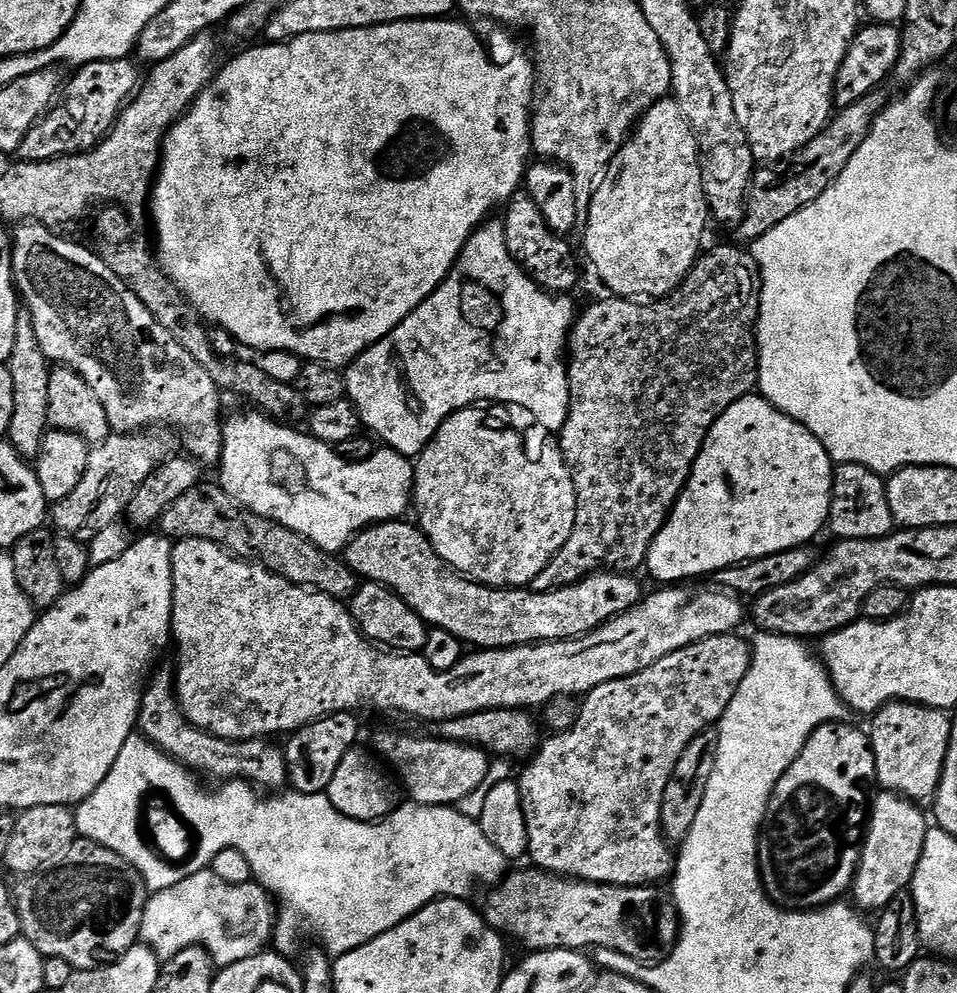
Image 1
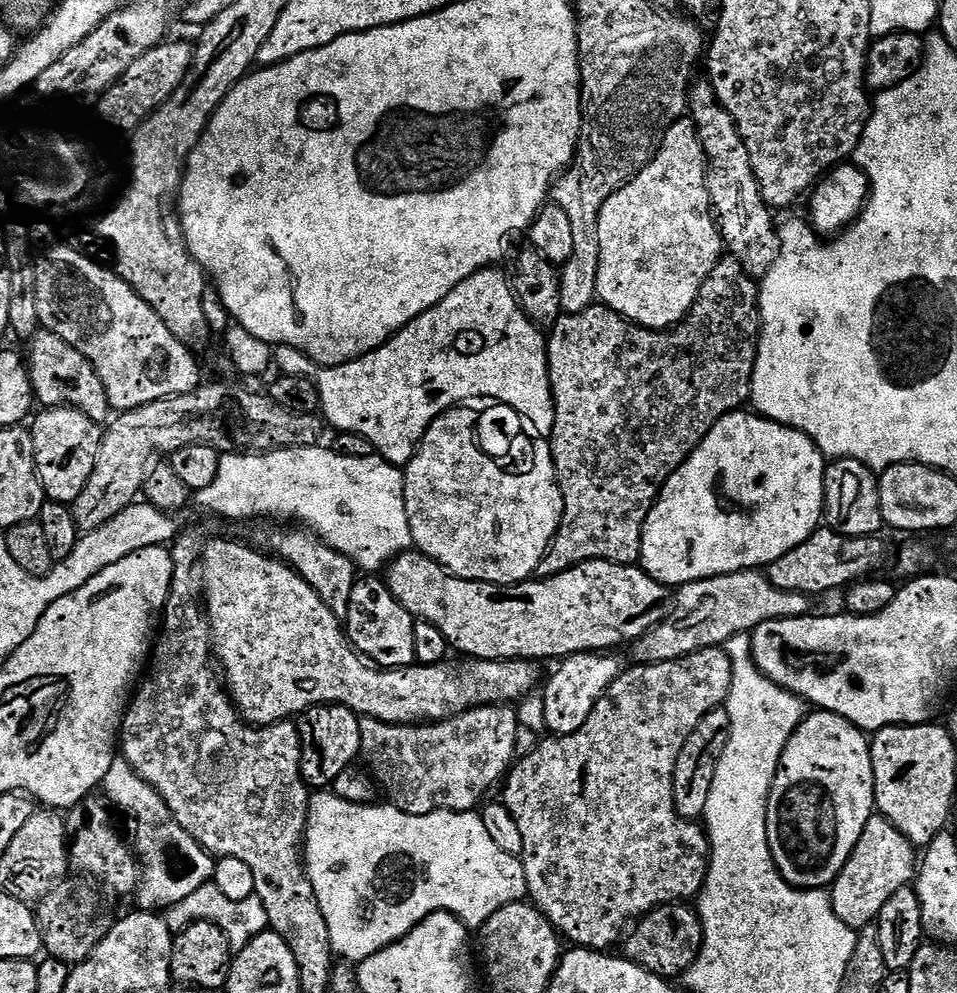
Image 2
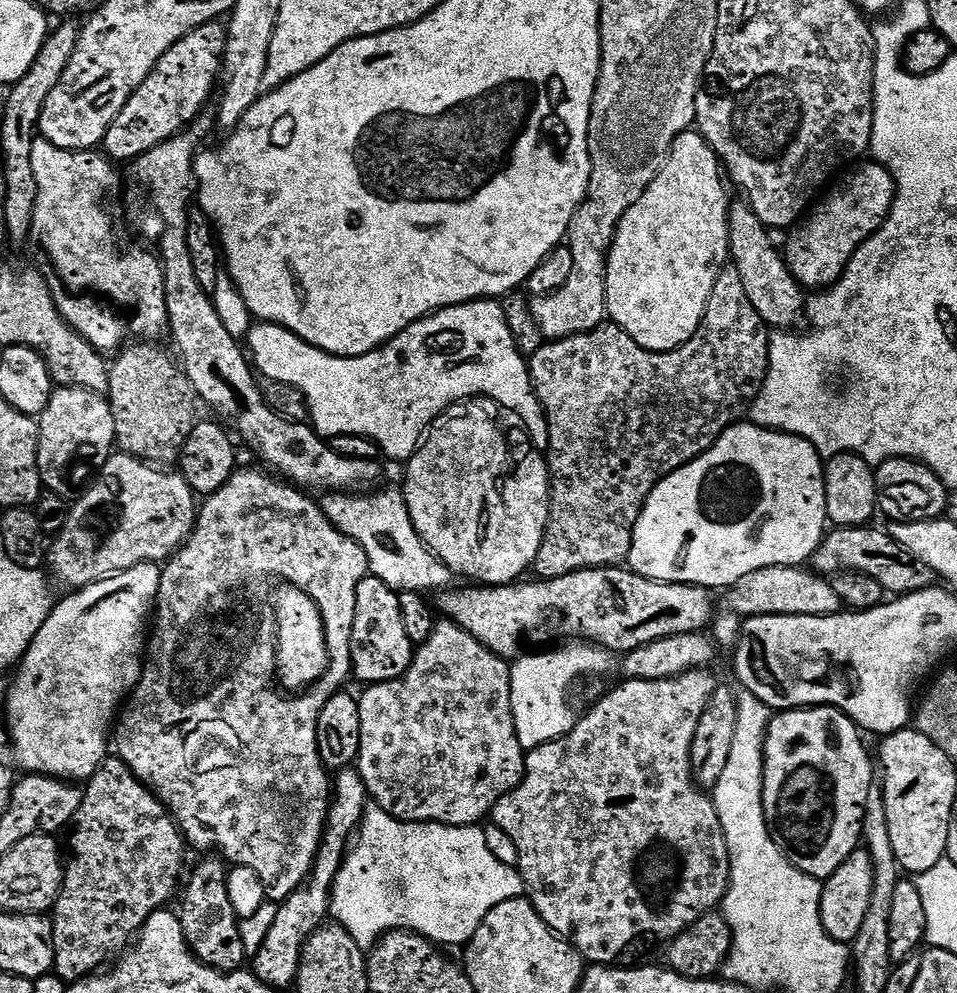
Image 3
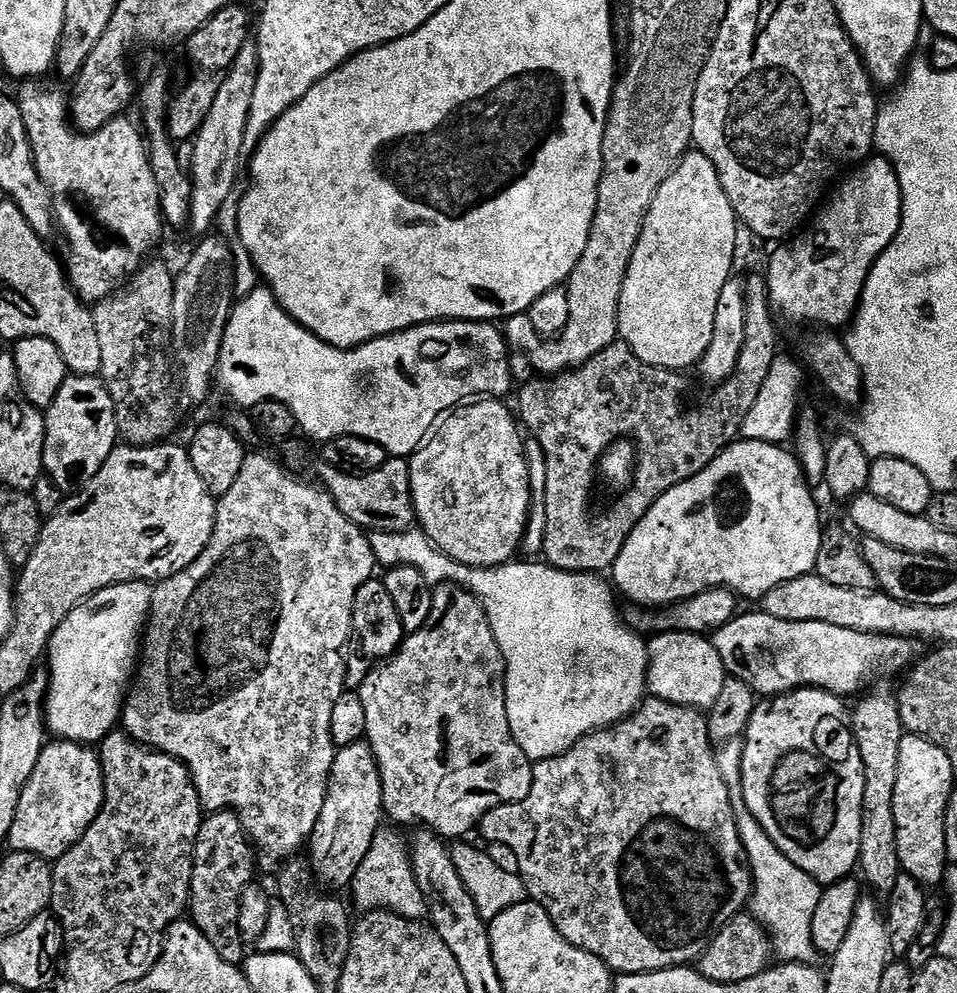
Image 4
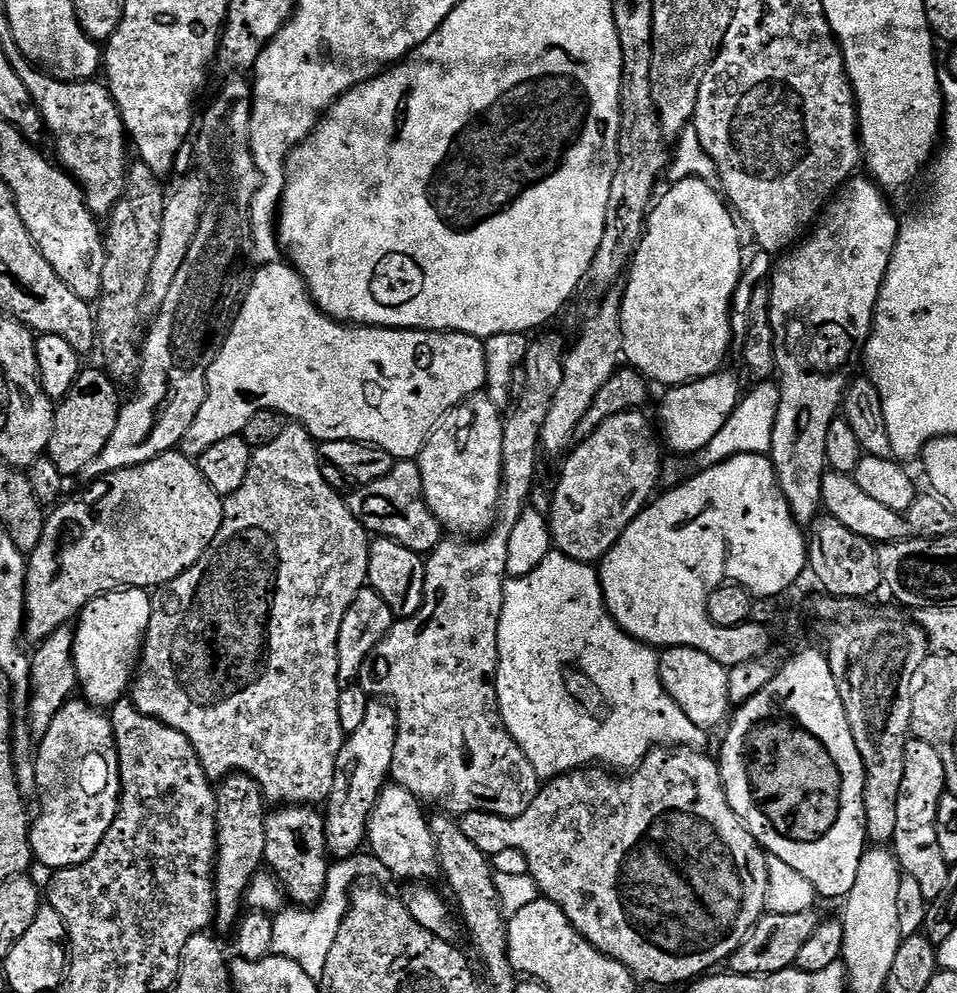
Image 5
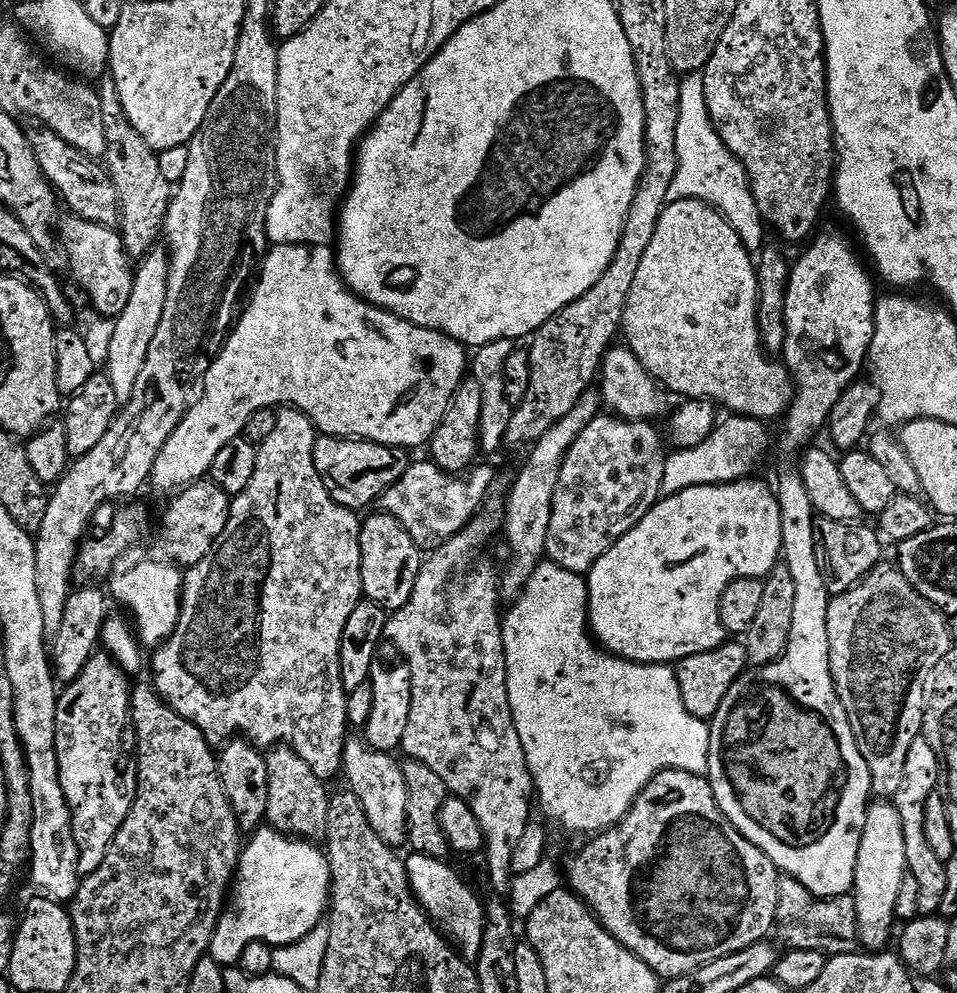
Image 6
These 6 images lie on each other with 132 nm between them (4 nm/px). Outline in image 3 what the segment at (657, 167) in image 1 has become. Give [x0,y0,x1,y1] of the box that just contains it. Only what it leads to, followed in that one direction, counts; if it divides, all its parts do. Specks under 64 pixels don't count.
[607,131,730,352]

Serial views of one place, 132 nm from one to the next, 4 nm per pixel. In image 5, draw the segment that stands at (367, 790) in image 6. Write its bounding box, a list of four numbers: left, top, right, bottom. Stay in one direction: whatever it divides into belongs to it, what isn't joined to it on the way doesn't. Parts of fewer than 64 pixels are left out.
[368,783,441,882]

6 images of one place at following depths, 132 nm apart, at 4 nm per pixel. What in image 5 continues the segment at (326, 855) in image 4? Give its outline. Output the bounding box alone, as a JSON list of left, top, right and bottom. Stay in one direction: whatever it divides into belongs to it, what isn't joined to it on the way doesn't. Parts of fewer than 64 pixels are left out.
[326,698,397,861]

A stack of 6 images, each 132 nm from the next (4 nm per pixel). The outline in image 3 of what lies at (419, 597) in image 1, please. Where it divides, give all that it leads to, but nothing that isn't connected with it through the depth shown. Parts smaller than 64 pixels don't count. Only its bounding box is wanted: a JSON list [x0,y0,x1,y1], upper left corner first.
[435,566,713,662]

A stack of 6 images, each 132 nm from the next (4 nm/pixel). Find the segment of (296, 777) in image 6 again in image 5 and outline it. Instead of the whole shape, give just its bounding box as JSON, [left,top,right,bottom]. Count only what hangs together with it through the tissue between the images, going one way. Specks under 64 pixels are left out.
[264,805,330,906]

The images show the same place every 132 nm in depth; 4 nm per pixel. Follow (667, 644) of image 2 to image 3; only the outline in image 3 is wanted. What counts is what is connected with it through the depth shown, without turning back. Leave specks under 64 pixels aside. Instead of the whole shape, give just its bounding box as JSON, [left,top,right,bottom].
[727,566,842,618]

